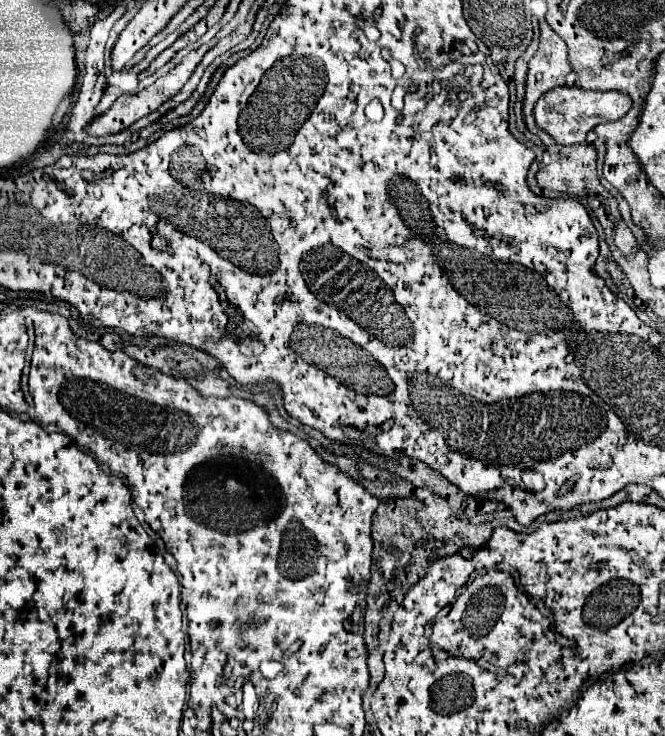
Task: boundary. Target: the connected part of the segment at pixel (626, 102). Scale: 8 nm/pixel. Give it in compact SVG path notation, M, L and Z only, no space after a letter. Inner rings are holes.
M561 86L545 92L533 108L535 122L541 130L545 130L557 144L571 146L583 144L589 130L597 124L611 122L621 118L627 108L631 108L631 98L623 92L599 92L599 90L581 90L575 86Z

